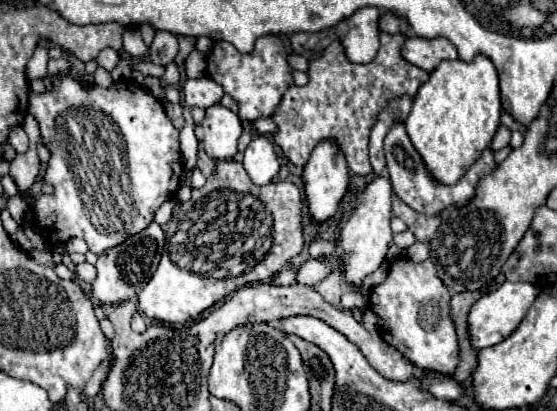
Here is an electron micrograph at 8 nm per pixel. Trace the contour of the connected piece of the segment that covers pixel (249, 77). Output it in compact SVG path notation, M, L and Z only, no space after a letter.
M277 35L259 37L251 53L239 53L231 43L217 41L207 55L207 75L239 103L241 121L271 117L281 103L283 93L289 89L289 85L293 85L293 69L287 61L285 45Z

